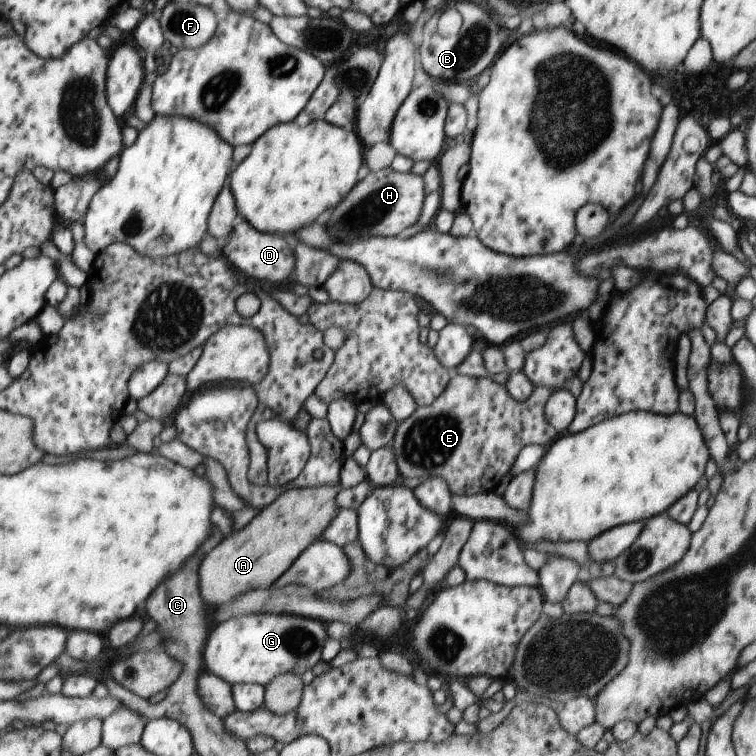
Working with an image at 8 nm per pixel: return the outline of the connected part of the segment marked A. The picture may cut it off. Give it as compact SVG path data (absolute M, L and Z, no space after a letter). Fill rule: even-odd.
M339 485L333 487L308 487L305 489L293 489L283 494L273 506L267 506L253 522L249 522L243 530L231 534L225 538L201 564L199 576L201 576L201 588L205 590L205 600L209 604L221 606L231 602L233 598L239 598L241 594L247 594L257 588L271 588L278 582L292 567L296 561L305 553L309 546L318 541L320 534L329 525L335 512L335 494L340 491Z

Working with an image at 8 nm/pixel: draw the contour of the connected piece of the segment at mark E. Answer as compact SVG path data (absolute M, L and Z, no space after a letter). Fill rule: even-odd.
M453 372L444 393L436 401L430 406L417 407L410 418L397 424L390 448L399 478L437 475L448 484L451 494L457 497L494 493L512 468L521 448L528 445L547 448L547 444L553 440L555 430L544 414L546 401L552 392L546 387L533 387L531 395L525 401L517 401L508 394L504 385L489 378L476 378Z

